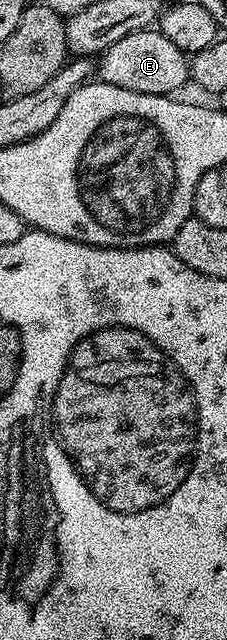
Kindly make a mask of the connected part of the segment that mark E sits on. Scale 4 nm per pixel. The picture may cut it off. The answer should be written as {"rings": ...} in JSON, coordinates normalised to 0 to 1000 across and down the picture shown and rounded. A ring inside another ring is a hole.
{"rings":[[[648,47],[564,53],[564,59],[529,59],[529,66],[493,66],[463,81],[445,83],[423,100],[423,113],[449,131],[546,134],[546,141],[599,141],[617,147],[687,147],[744,150],[780,145],[780,138],[815,125],[841,123],[837,94],[811,83],[740,66],[705,47]]]}

